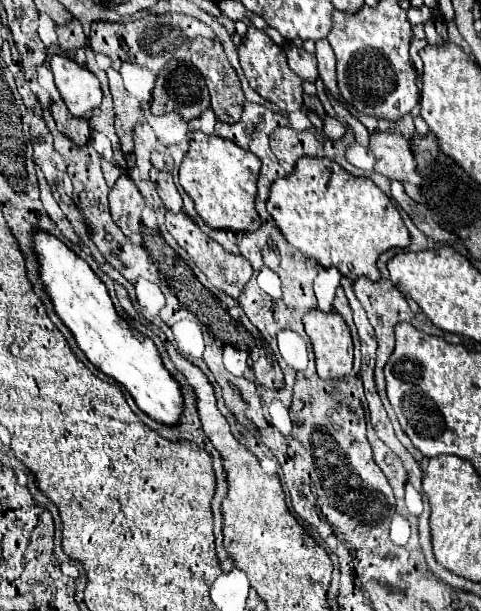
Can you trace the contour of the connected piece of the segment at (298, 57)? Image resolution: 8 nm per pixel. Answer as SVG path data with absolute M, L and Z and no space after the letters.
M288 42L284 46L284 52L288 56L288 64L290 68L306 82L316 82L318 78L318 62L314 54L308 54L304 48L294 46L292 42Z

